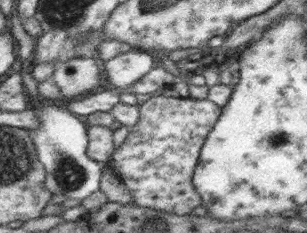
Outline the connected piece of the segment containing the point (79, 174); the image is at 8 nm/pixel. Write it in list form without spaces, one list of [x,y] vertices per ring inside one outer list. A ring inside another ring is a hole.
[[[41,100],[31,102],[30,107],[42,117],[42,126],[30,131],[36,146],[38,159],[44,165],[45,189],[53,195],[64,195],[68,199],[86,199],[100,189],[100,177],[105,163],[99,163],[86,155],[88,136],[87,125],[80,122],[74,114],[63,108],[59,101]]]

